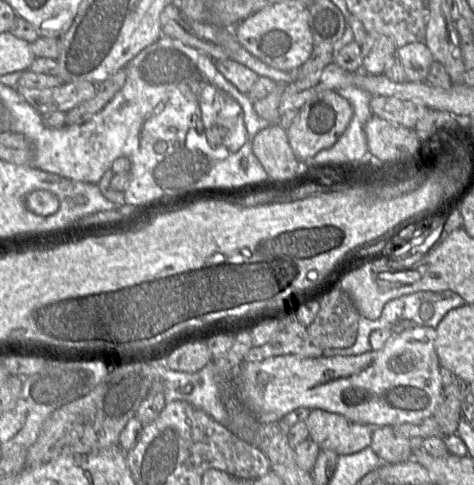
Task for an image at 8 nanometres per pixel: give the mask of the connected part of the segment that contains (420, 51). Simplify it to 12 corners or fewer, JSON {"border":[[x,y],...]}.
{"border":[[424,41],[397,47],[407,80],[426,81],[434,58]]}

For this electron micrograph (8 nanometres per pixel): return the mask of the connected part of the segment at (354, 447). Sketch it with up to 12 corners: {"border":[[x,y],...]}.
{"border":[[311,409],[309,438],[338,455],[371,444],[373,427]]}

